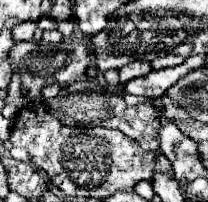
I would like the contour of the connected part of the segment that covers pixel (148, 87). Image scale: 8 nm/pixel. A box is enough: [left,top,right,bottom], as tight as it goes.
[120,61,190,99]

